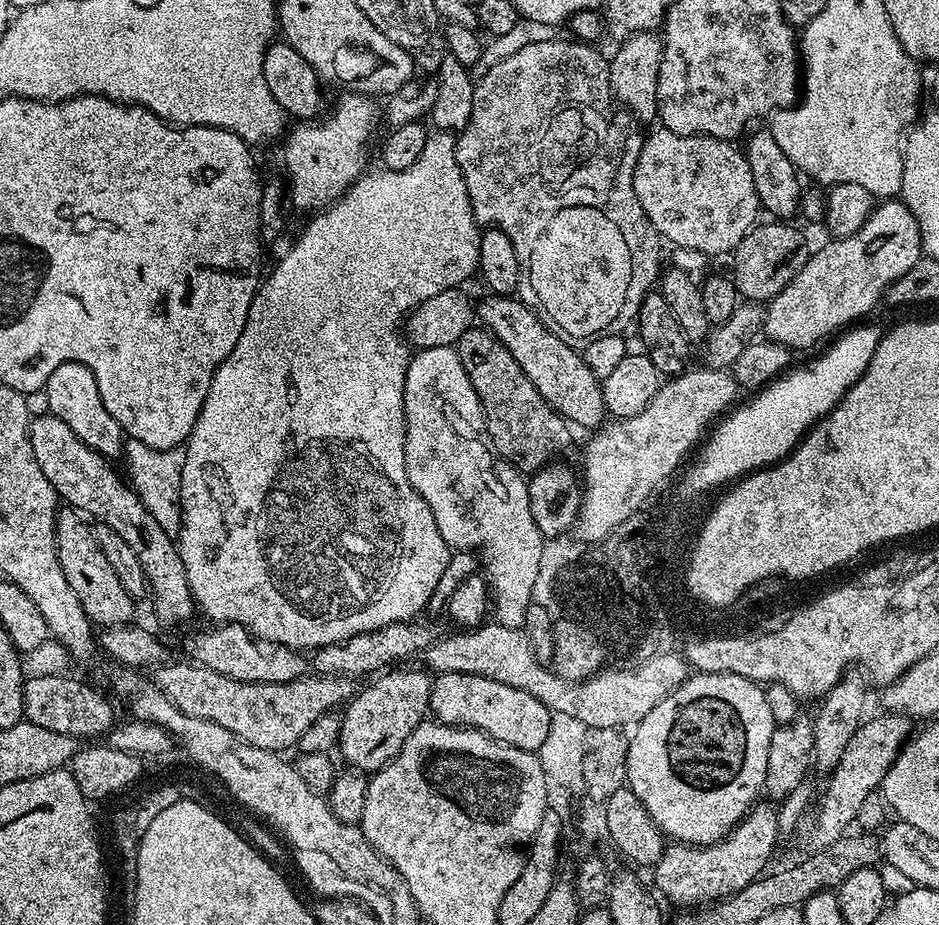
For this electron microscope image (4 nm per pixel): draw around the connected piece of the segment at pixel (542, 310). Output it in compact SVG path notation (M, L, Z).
M576 38L569 39L532 40L529 44L514 49L509 56L502 57L481 80L479 77L470 122L456 136L456 157L477 225L498 227L506 234L506 238L510 238L510 242L514 242L514 248L524 248L522 254L528 256L522 256L520 274L523 283L526 286L528 283L528 288L532 291L531 303L536 309L537 318L548 327L550 334L558 334L562 342L575 345L576 340L587 342L595 336L605 335L611 329L608 328L611 324L619 322L620 311L628 300L628 291L631 293L634 288L636 268L632 265L630 248L662 248L662 240L650 218L646 218L646 210L642 210L638 194L634 194L634 166L644 145L645 133L636 129L638 121L631 111L616 112L618 104L612 94L609 57L603 56L591 43Z

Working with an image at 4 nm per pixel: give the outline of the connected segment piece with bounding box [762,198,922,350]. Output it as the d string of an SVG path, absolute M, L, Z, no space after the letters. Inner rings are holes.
M888 198L877 203L871 218L853 236L832 238L829 241L829 244L822 245L817 252L815 249L809 255L804 268L794 274L786 290L767 301L762 329L767 339L784 344L790 350L808 348L819 340L827 341L837 330L847 329L853 322L867 317L864 315L882 300L889 286L898 278L902 278L902 274L906 274L906 270L910 270L910 266L914 266L914 262L922 258L918 222L899 198Z

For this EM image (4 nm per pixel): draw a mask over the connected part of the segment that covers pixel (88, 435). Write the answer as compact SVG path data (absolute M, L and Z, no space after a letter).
M62 362L54 374L44 384L42 397L48 403L47 411L53 416L62 418L90 450L109 458L116 458L123 453L126 437L124 432L114 422L114 417L106 410L104 396L98 394L98 382L94 382L94 374L82 362Z

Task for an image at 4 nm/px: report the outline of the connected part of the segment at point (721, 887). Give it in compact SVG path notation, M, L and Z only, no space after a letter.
M757 803L735 828L716 844L697 846L669 843L665 847L663 858L656 863L654 869L657 888L655 891L661 897L669 896L674 903L682 904L678 906L695 909L697 906L712 905L716 901L725 900L759 880L768 859L776 852L776 843L781 839L778 834L777 809L771 803L764 803Z

